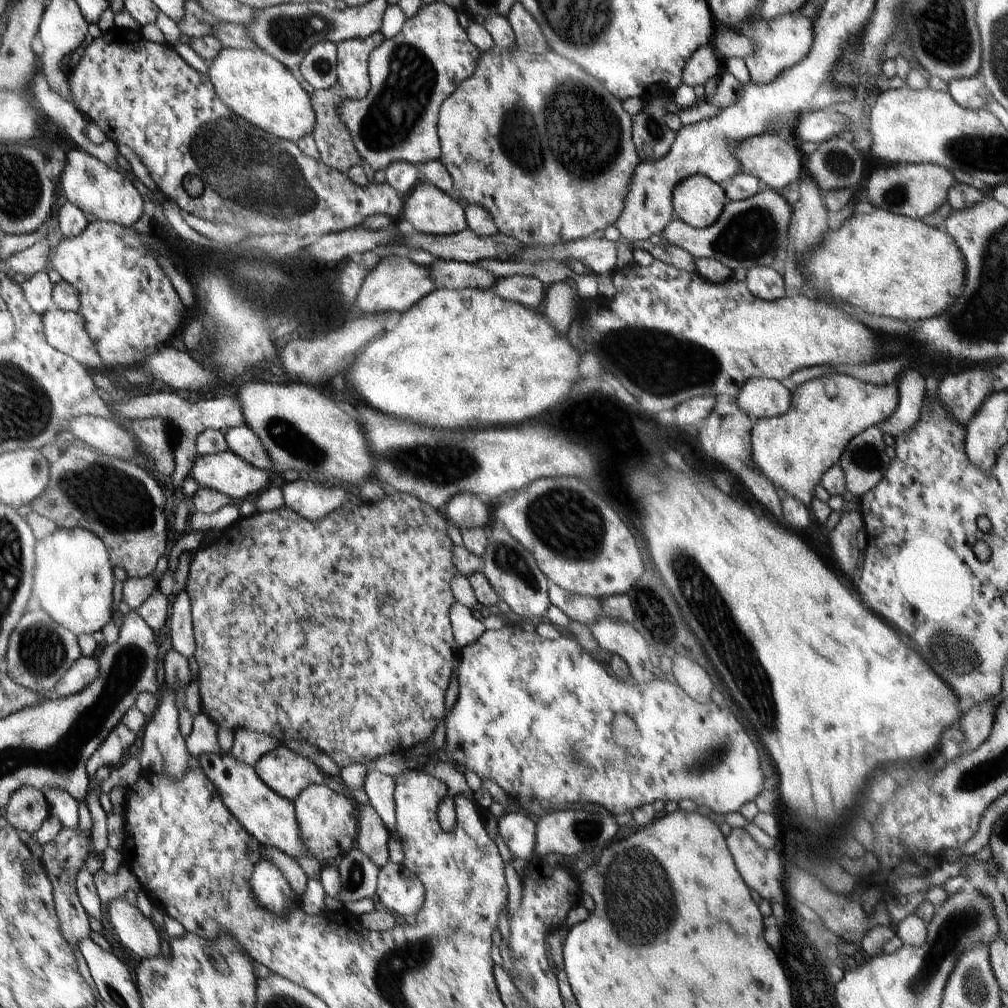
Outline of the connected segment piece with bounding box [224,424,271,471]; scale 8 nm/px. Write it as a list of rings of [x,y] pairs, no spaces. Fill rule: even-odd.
[[[246,424],[239,427],[230,427],[224,432],[224,436],[228,449],[242,460],[260,470],[271,470],[270,458],[264,445],[260,442],[256,433],[252,432]]]

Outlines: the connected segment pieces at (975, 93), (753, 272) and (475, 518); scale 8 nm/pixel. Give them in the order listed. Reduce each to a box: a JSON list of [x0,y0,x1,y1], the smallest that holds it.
[[948,75,987,111],[744,266,786,301],[447,492,490,529]]

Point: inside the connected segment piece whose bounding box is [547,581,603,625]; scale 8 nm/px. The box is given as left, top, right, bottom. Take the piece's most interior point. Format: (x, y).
(587, 610)

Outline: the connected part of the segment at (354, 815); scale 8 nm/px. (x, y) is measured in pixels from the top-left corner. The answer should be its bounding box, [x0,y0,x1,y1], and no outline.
[292,784,359,863]

